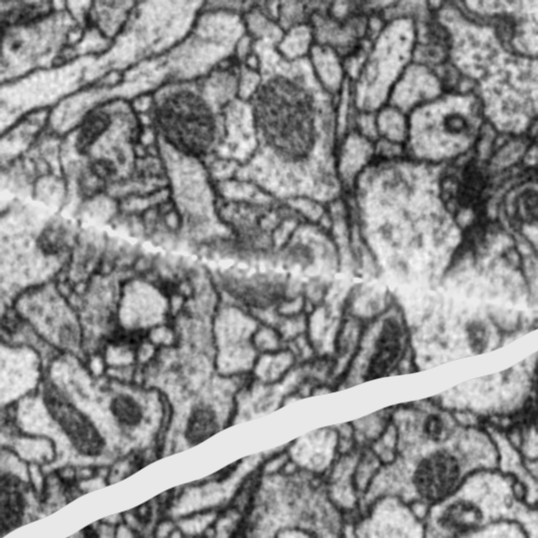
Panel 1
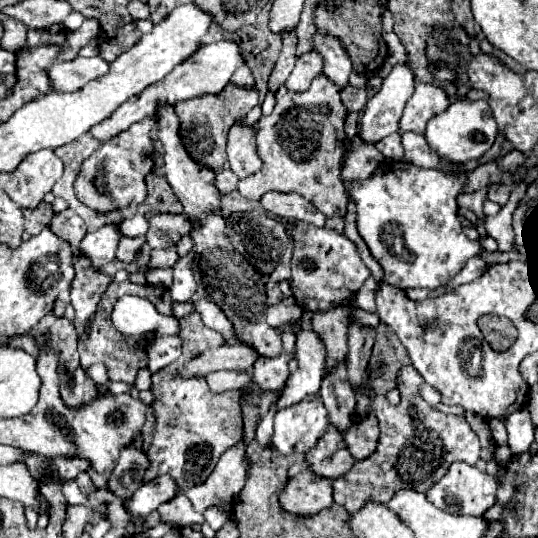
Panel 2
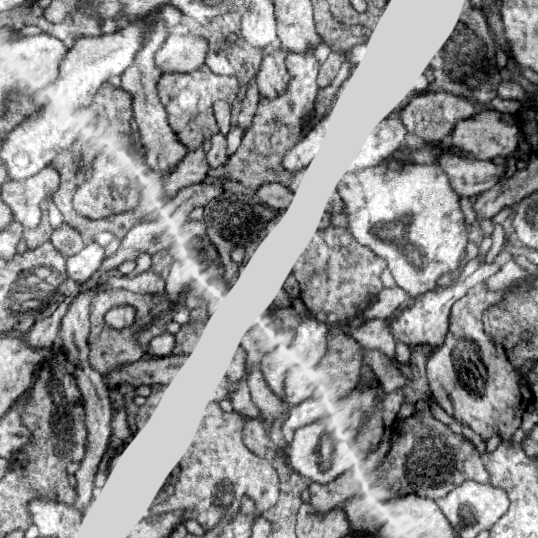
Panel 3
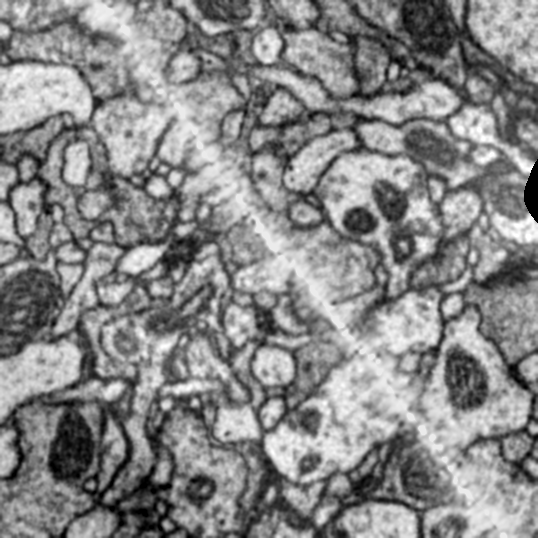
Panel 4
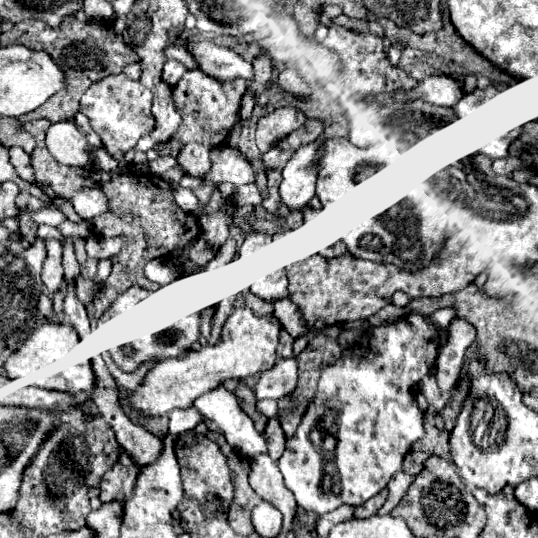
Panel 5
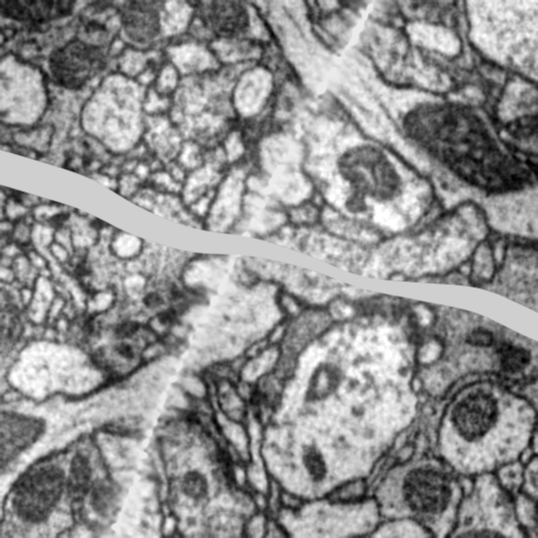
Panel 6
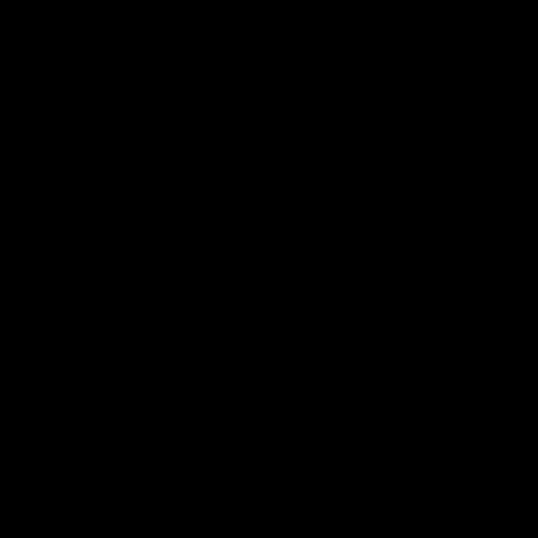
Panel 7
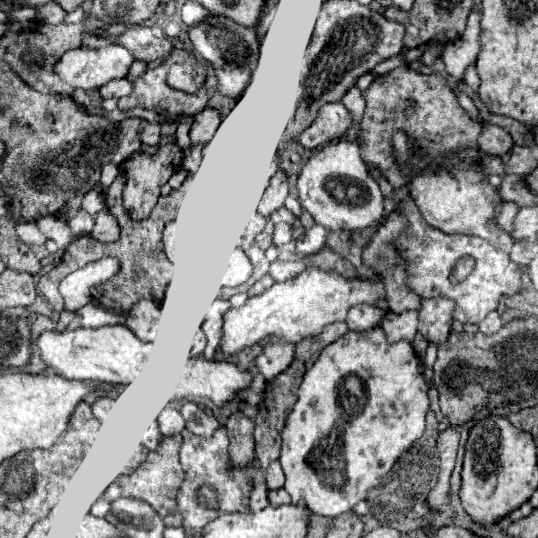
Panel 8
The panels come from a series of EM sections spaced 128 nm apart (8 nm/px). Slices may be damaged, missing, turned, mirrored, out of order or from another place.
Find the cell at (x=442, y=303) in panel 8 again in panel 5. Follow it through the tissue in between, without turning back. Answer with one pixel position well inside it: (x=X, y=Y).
(x=332, y=290)

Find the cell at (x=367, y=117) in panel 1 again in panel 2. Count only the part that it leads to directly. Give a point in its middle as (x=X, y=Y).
(x=391, y=147)

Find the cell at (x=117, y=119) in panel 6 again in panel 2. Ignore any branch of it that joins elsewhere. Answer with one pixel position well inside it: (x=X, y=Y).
(x=114, y=178)

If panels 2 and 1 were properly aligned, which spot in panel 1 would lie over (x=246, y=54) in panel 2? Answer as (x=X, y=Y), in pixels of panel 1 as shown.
(x=228, y=34)

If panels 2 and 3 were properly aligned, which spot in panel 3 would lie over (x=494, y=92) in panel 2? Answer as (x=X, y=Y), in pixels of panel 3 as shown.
(x=518, y=101)

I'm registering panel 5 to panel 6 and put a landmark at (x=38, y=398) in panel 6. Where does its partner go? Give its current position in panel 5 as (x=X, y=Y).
(x=53, y=390)

